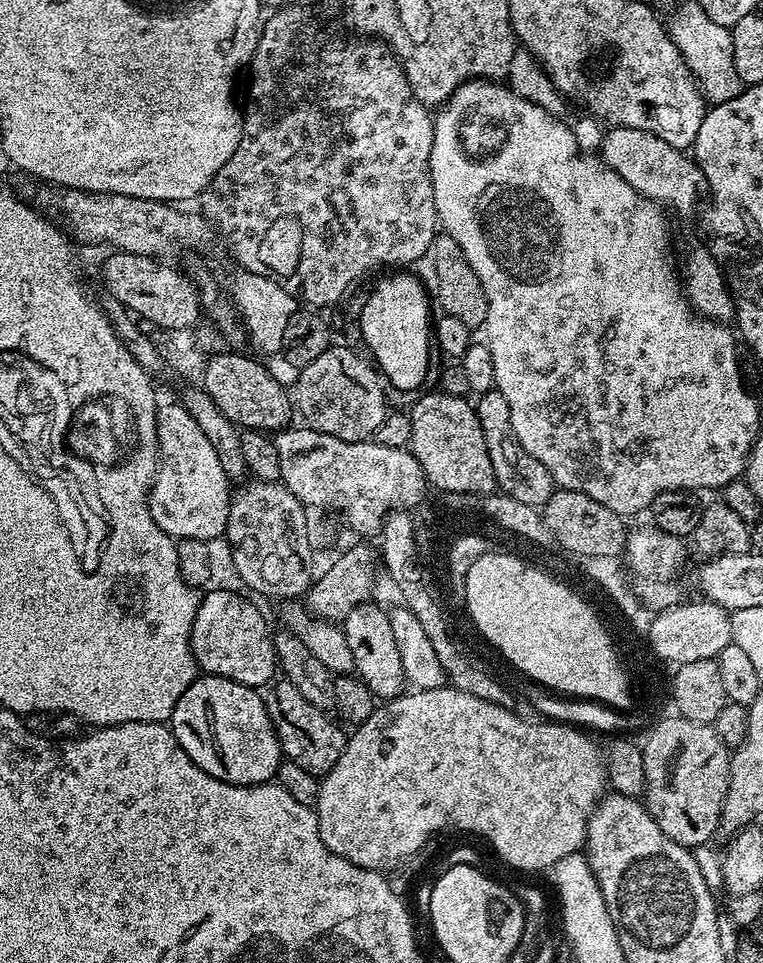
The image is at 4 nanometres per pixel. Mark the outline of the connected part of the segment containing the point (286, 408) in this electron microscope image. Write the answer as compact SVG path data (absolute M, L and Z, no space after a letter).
M220 352L217 356L209 355L202 387L206 394L214 400L215 406L218 406L222 414L240 430L254 428L258 432L275 434L289 427L291 420L288 419L294 416L294 401L289 389L285 385L283 388L258 361L251 360L250 357L243 356L240 352Z

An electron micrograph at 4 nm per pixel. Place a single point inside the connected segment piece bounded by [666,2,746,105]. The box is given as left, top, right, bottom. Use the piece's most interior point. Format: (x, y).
(708, 49)

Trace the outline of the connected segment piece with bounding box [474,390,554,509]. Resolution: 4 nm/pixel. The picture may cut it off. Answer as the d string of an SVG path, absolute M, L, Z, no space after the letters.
M495 390L479 393L474 407L478 414L478 422L482 422L482 438L486 438L486 451L490 454L490 466L494 466L494 478L497 489L509 496L509 501L526 503L539 509L551 498L554 491L552 475L534 454L526 451L526 446L518 442L518 434L514 434L514 426L510 426L510 405L502 394Z

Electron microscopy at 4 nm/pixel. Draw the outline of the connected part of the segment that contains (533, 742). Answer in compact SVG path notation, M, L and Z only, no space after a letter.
M451 686L435 688L434 690L405 691L403 694L385 700L366 718L366 722L355 725L356 732L347 737L344 752L338 758L338 762L330 771L324 773L320 780L320 793L314 805L314 811L318 818L318 830L322 834L322 842L334 854L346 858L363 868L373 870L388 870L393 866L412 857L425 847L431 832L439 828L448 828L451 824L457 824L468 832L477 832L485 836L492 843L492 848L508 864L516 868L525 868L528 872L548 870L548 862L556 864L566 854L580 852L585 847L588 835L588 818L593 808L600 803L606 792L606 781L609 779L605 768L605 757L602 748L591 740L587 731L579 727L563 722L543 722L535 724L532 720L523 720L511 708L503 708L494 702L476 698L473 694L464 693L460 689Z

